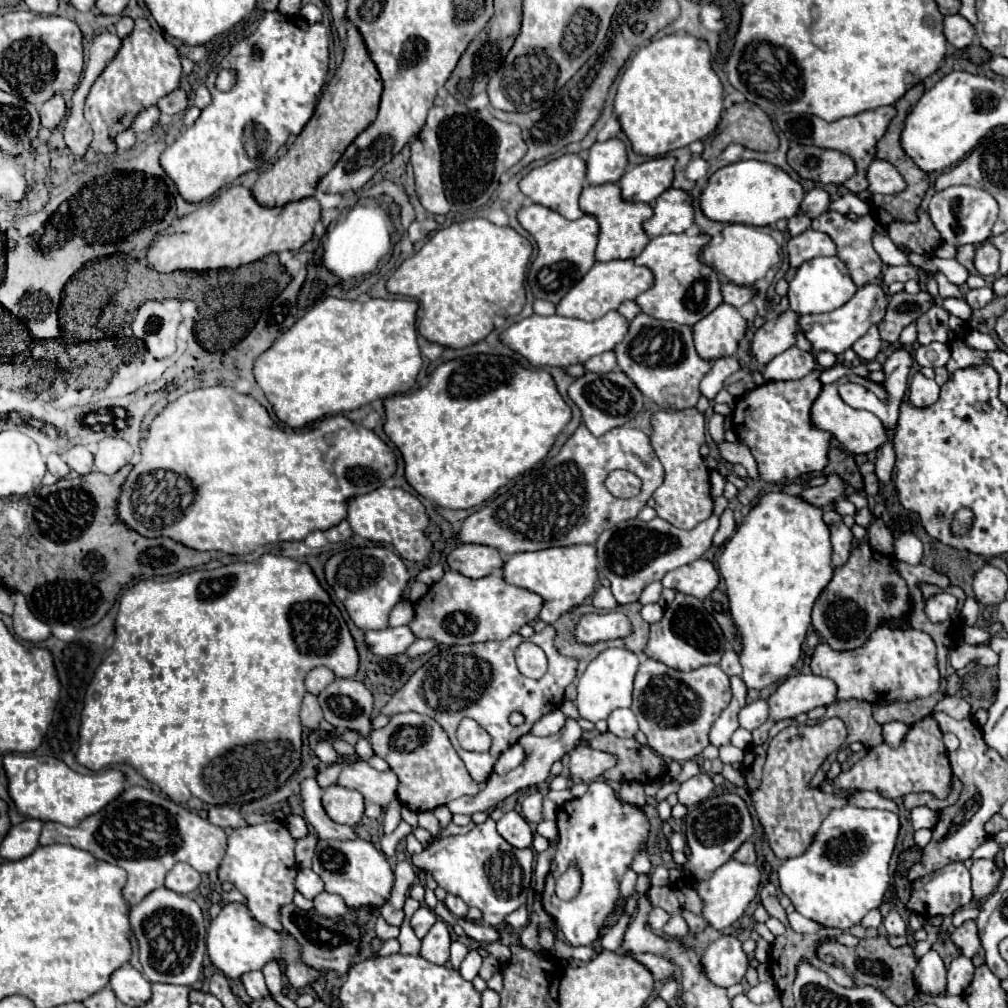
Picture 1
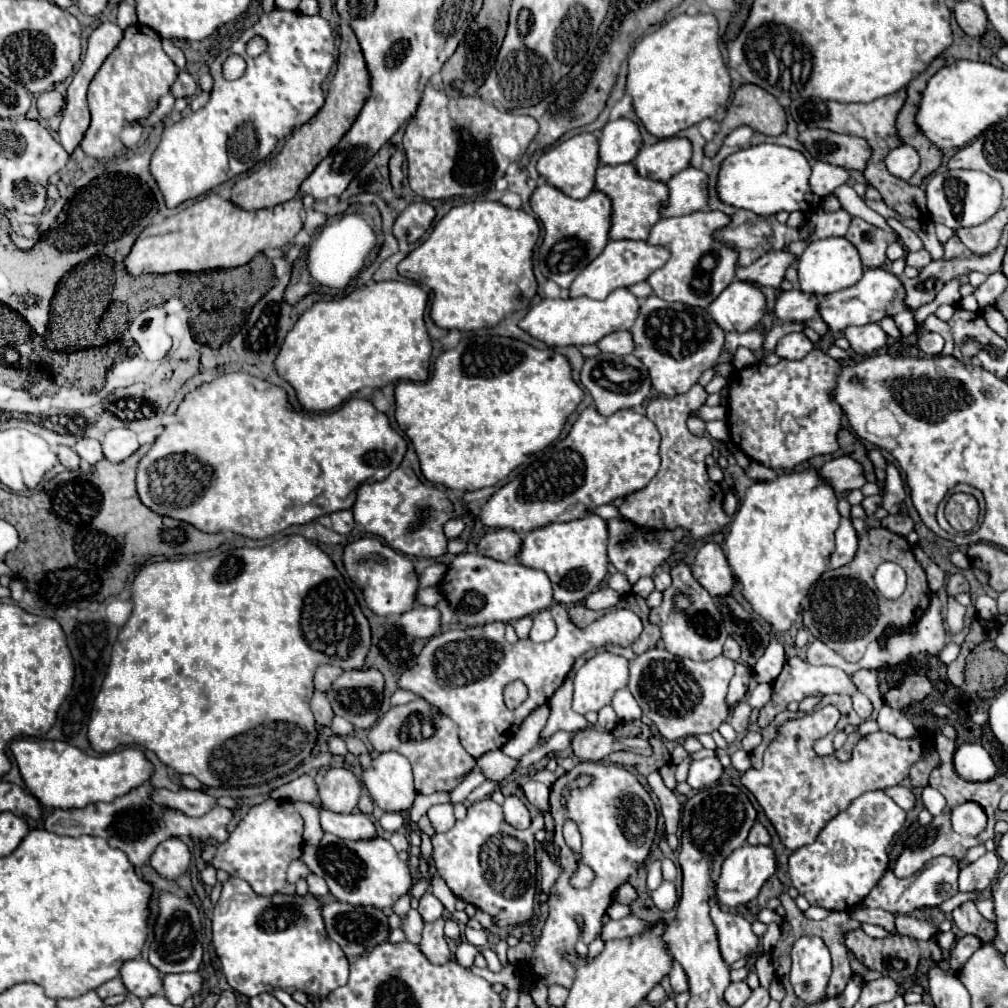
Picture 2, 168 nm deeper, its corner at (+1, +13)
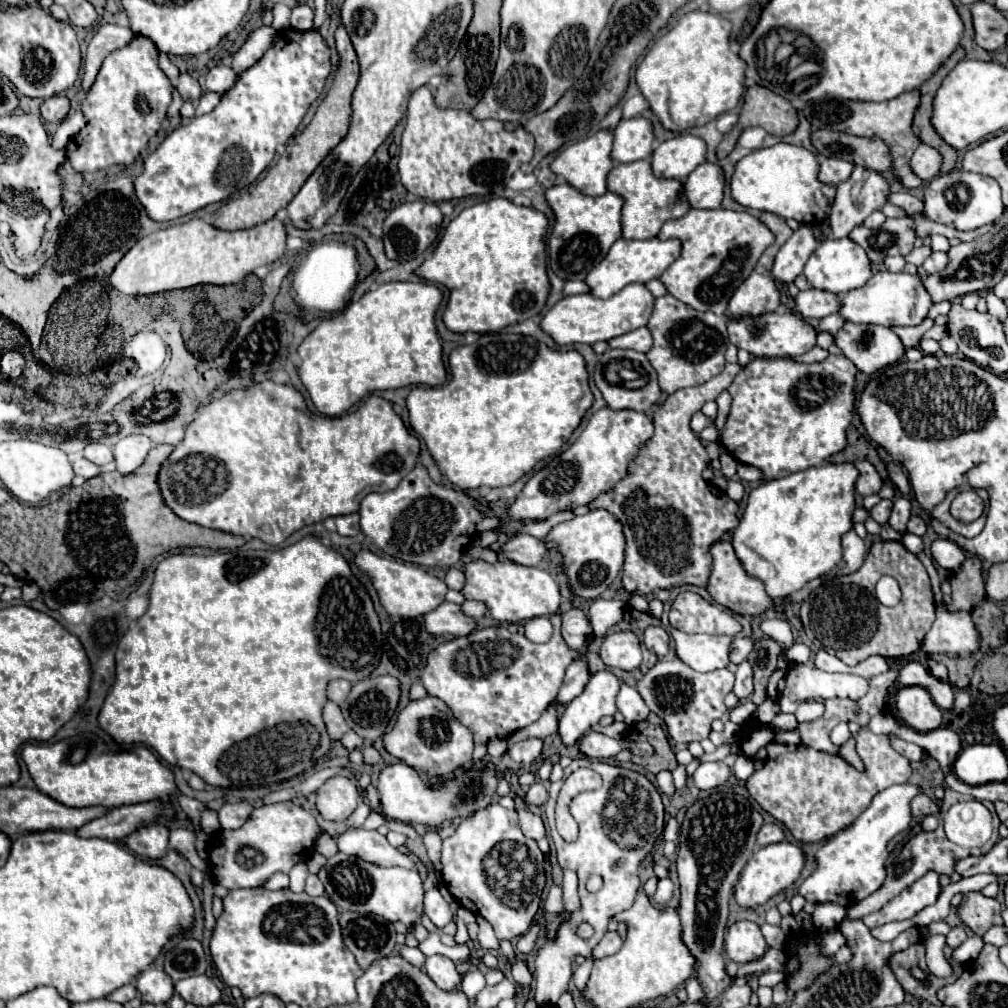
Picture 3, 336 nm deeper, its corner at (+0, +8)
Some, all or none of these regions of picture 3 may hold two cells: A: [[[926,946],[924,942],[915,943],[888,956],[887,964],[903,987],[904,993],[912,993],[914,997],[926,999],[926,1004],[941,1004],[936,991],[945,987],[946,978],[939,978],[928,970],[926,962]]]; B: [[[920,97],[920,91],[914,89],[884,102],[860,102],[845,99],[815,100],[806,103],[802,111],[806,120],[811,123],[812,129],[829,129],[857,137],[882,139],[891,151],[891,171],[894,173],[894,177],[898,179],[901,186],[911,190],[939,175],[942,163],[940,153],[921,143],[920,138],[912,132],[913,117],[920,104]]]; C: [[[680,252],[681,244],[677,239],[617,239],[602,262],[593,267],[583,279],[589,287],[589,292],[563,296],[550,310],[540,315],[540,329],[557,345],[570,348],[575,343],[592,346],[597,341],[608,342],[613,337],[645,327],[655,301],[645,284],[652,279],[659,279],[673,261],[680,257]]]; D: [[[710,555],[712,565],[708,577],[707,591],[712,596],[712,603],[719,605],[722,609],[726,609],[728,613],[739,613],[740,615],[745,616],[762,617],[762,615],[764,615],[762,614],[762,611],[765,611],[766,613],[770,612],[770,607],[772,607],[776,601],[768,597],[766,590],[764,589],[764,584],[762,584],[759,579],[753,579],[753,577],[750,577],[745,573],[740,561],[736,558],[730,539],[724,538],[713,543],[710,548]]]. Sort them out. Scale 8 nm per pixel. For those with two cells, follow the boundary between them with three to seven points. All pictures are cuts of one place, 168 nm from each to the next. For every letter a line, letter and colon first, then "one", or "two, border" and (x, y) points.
A: one
B: two, border (921, 143), (911, 154), (908, 163), (911, 171), (922, 182)
C: two, border (644, 284), (631, 282), (606, 298), (596, 298), (588, 293)
D: one

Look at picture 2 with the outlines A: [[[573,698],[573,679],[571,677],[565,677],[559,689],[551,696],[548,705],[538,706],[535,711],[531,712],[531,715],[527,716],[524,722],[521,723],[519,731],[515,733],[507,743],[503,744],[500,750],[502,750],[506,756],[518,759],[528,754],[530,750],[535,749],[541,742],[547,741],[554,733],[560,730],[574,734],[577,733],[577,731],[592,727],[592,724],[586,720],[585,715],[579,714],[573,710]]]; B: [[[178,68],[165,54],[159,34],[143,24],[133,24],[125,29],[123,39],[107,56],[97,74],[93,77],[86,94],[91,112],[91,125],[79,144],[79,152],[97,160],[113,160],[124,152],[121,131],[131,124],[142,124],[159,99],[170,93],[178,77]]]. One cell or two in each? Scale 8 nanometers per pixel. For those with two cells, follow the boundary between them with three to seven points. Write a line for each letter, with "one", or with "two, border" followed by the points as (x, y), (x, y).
A: two, border (548, 704), (549, 713), (546, 724), (539, 734), (541, 741)
B: one

